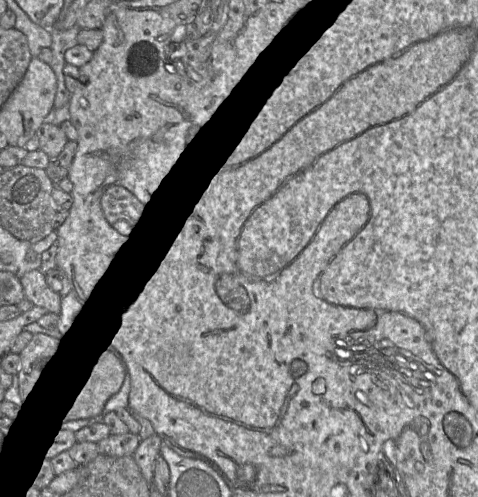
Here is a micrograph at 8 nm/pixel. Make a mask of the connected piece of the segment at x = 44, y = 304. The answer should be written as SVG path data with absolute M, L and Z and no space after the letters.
M39 269L25 273L20 280L25 298L33 305L42 307L47 312L60 312L62 297L47 285L45 275Z

